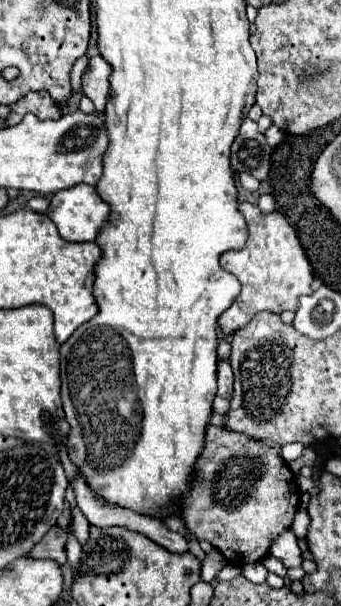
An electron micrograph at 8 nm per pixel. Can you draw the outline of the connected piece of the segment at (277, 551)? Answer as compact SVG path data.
M283 530L271 544L269 554L275 556L277 560L283 562L285 568L297 568L301 566L303 558L301 558L301 550L297 546L297 538L293 534L293 530Z

